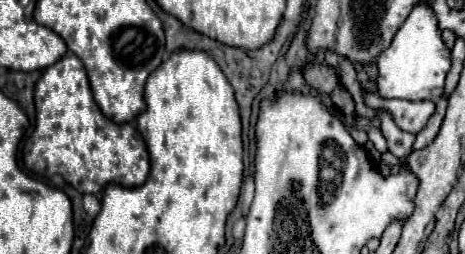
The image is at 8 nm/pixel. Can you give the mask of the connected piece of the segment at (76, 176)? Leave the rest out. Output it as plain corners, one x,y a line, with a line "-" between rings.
72,54
44,70
36,82
36,130
22,150
24,166
38,176
60,174
82,194
100,196
108,184
136,188
148,180
150,156
132,124
118,126
94,102
84,64

